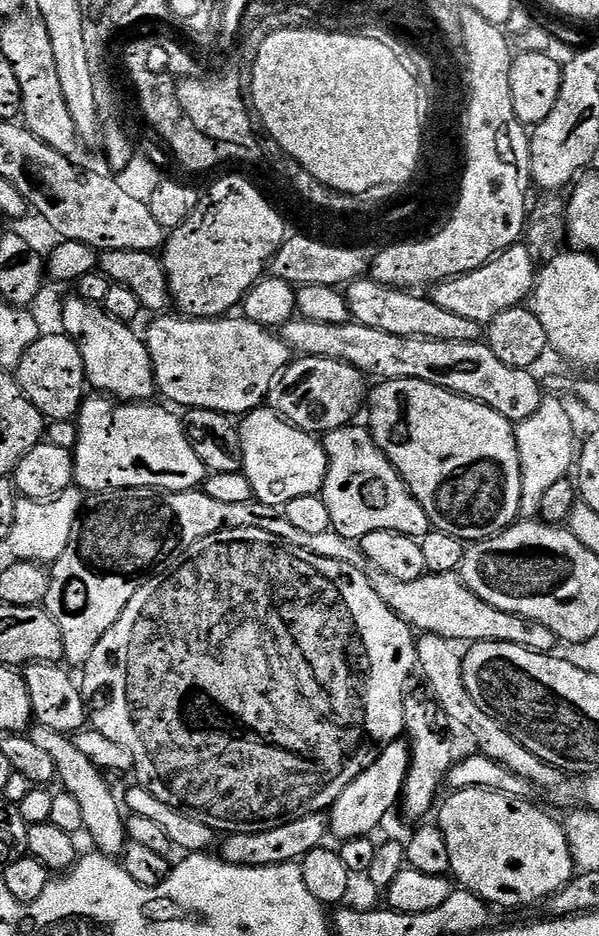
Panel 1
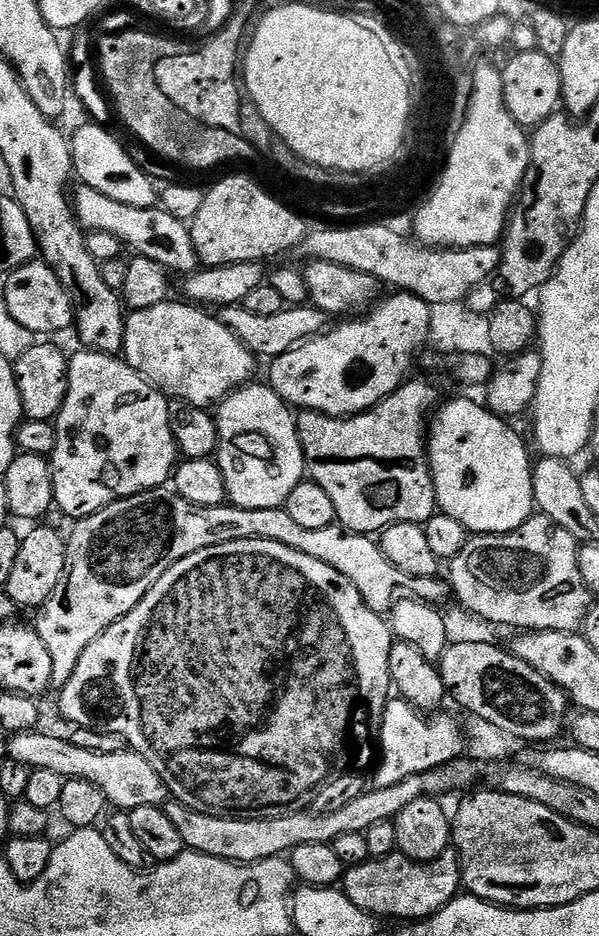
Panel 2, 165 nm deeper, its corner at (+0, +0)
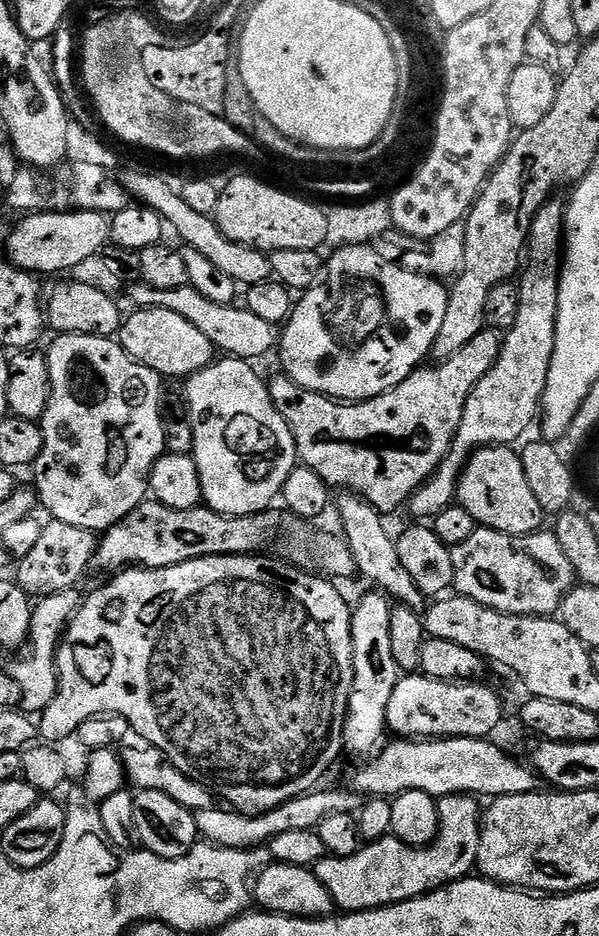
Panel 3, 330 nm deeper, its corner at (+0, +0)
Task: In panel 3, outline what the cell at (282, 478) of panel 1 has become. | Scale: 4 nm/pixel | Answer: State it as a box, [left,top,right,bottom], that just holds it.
[187,358,298,516]

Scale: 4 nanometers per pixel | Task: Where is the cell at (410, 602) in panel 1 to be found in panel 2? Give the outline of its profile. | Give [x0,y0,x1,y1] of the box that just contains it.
[34,487,450,690]

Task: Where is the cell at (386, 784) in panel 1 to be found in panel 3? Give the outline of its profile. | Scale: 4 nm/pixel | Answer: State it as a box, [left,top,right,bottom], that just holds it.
[386,674,504,740]

